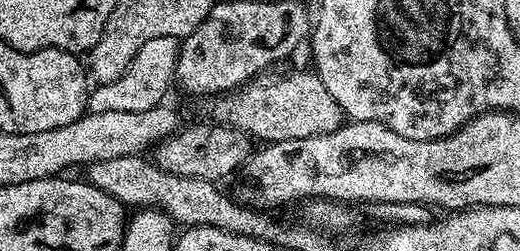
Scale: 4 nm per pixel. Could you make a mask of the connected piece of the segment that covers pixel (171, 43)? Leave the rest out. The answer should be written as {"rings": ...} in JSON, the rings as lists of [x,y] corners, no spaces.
{"rings":[[[162,35],[145,41],[133,57],[129,69],[117,77],[117,81],[100,83],[90,92],[89,107],[91,111],[112,111],[113,113],[141,113],[153,109],[164,102],[167,90],[173,87],[175,67],[179,56],[180,40]]]}

